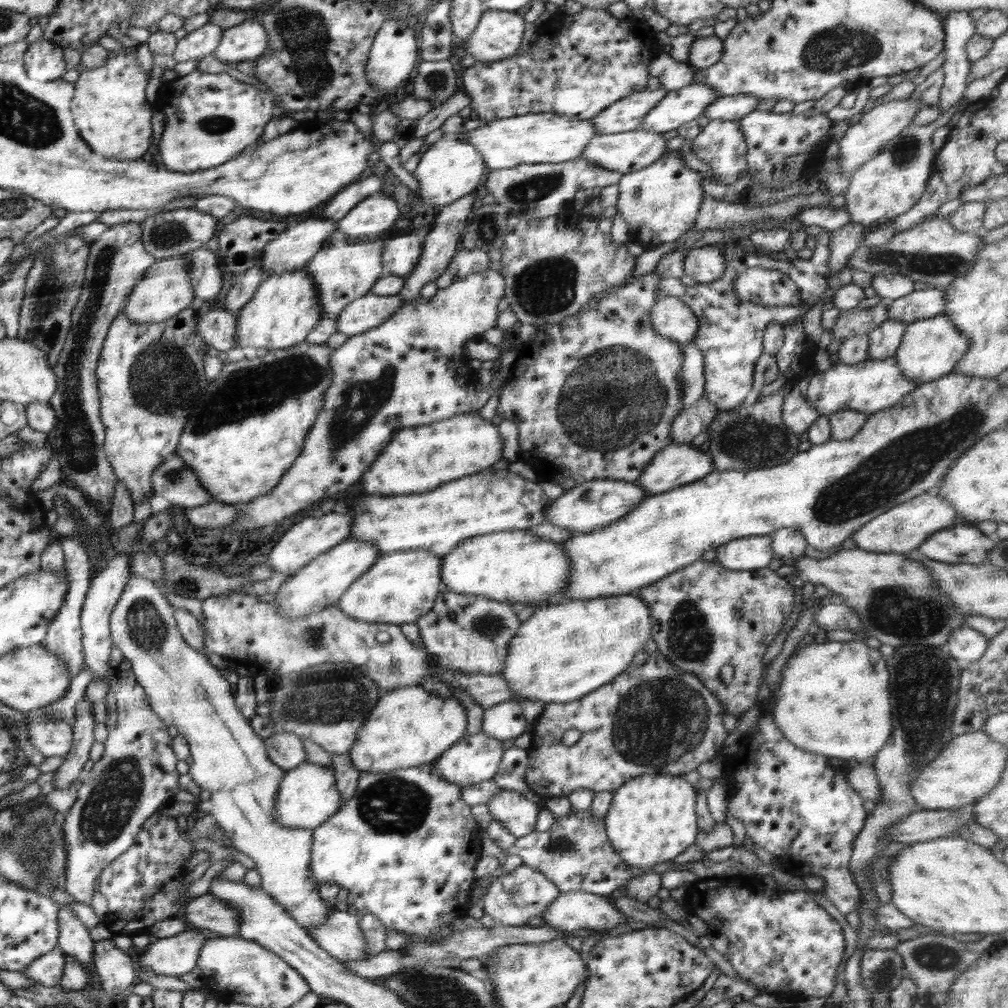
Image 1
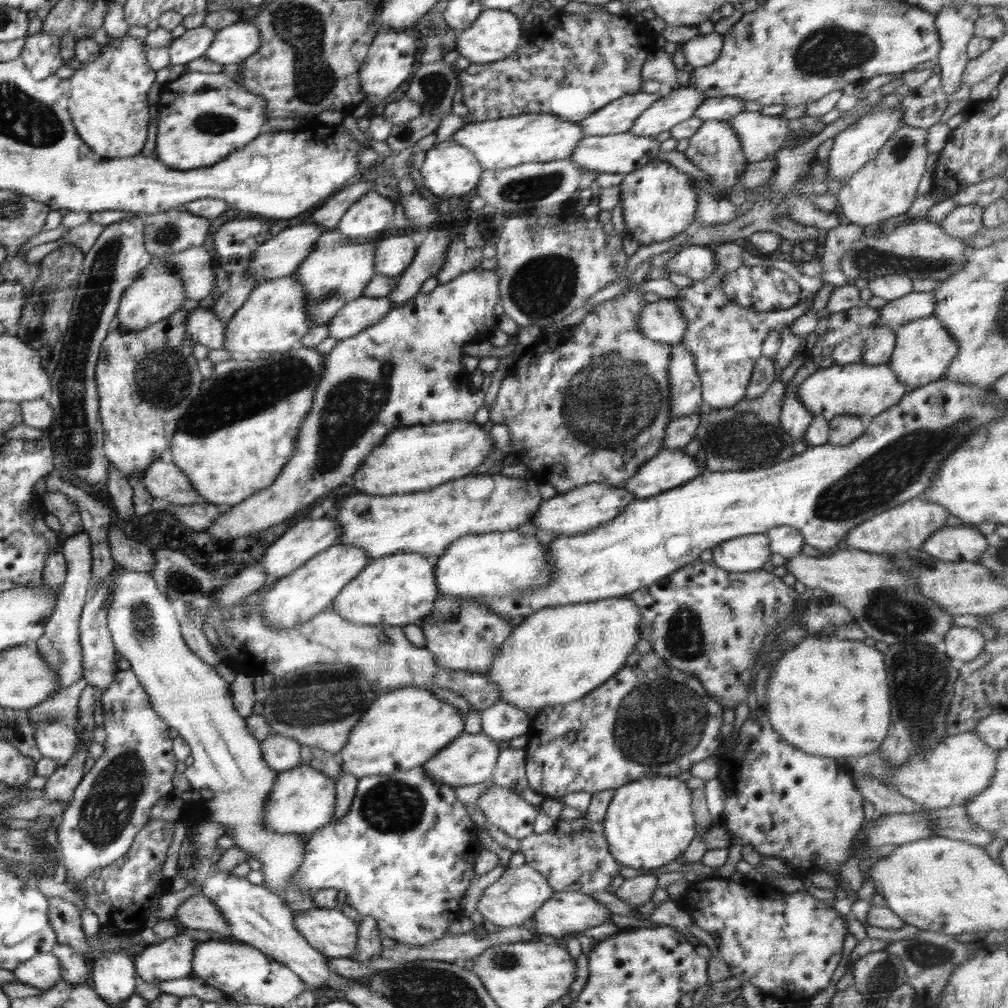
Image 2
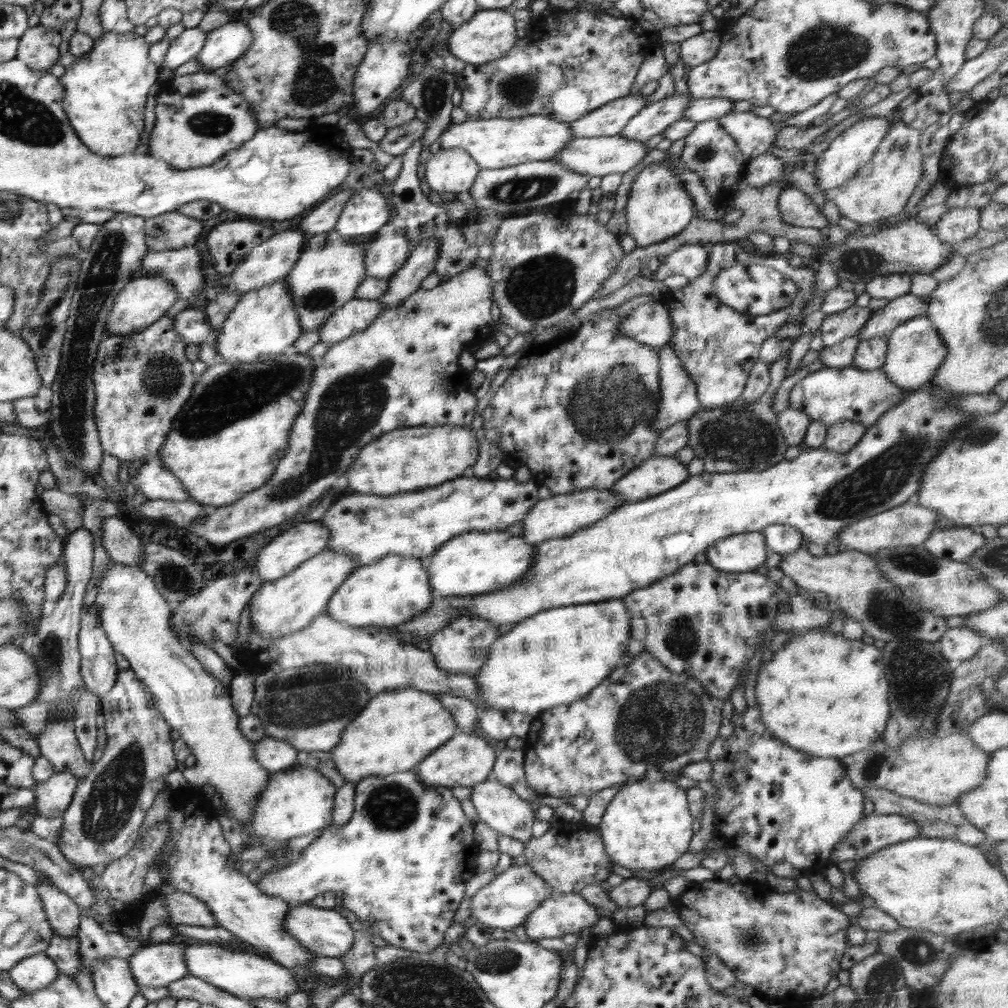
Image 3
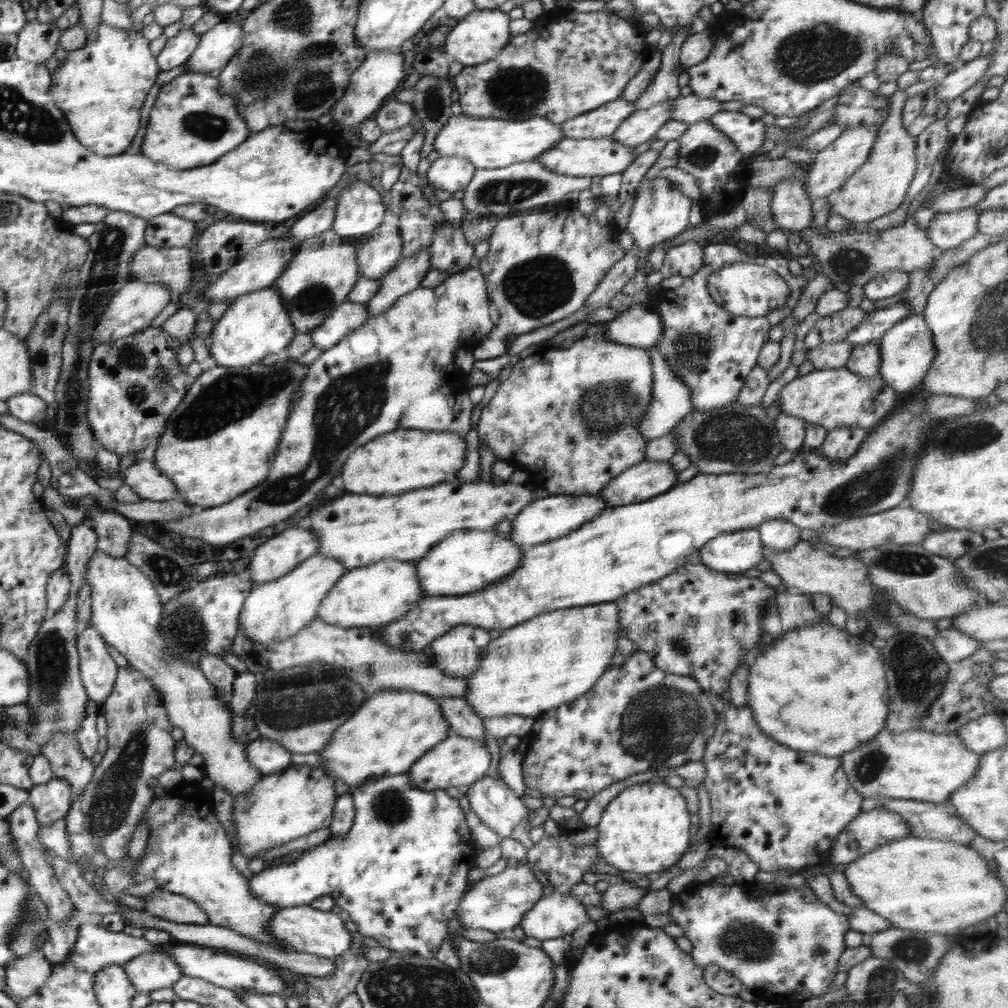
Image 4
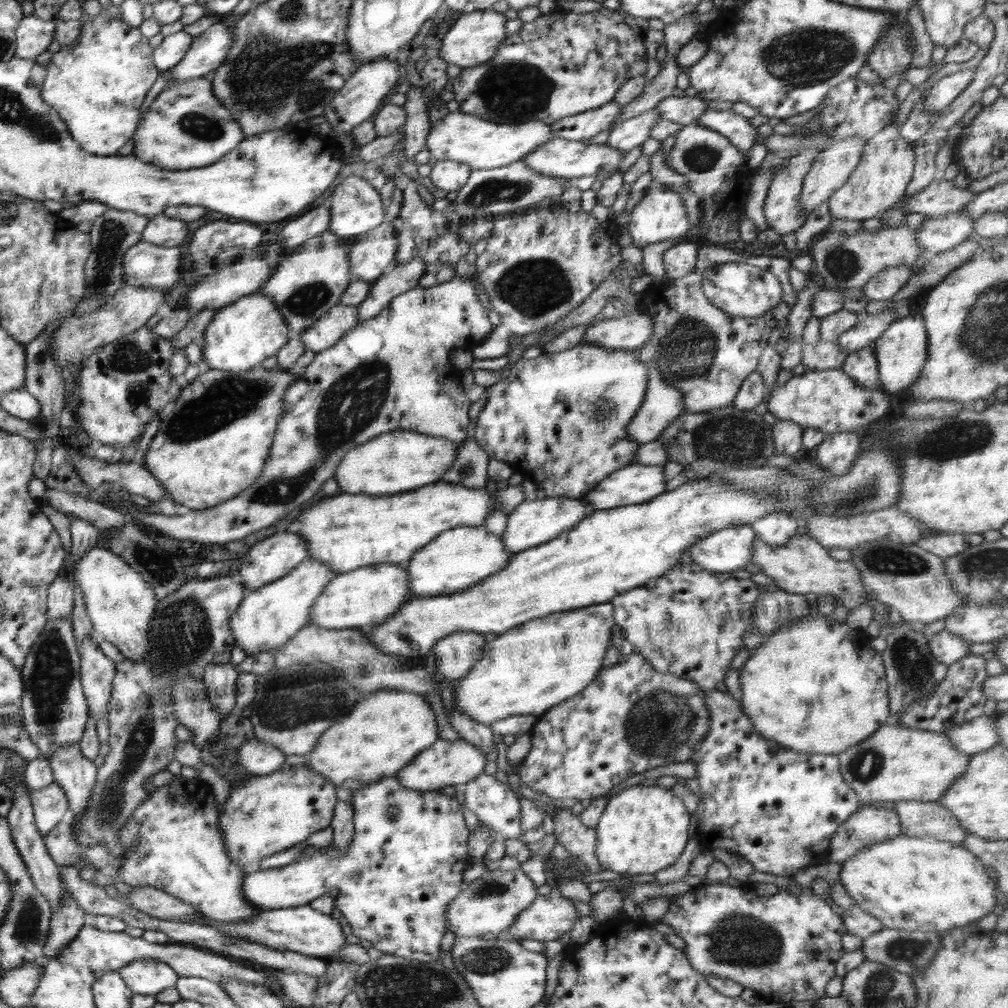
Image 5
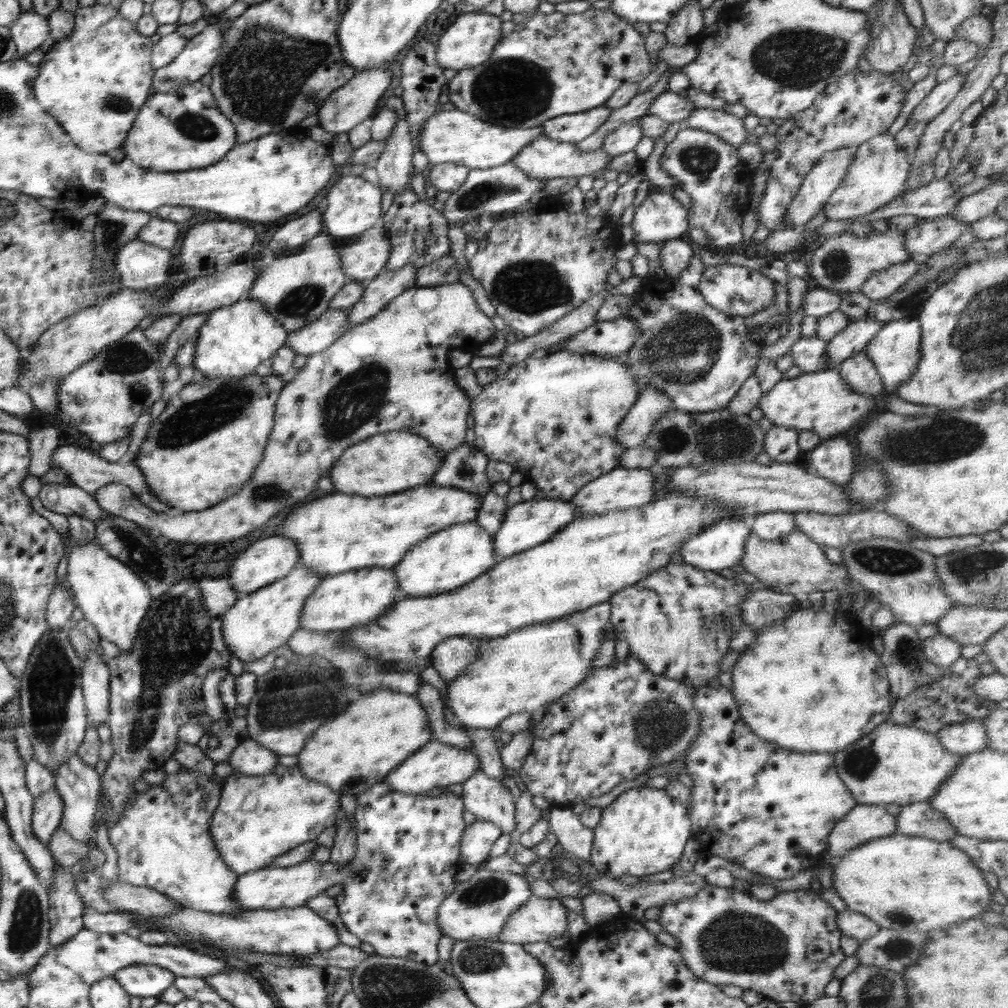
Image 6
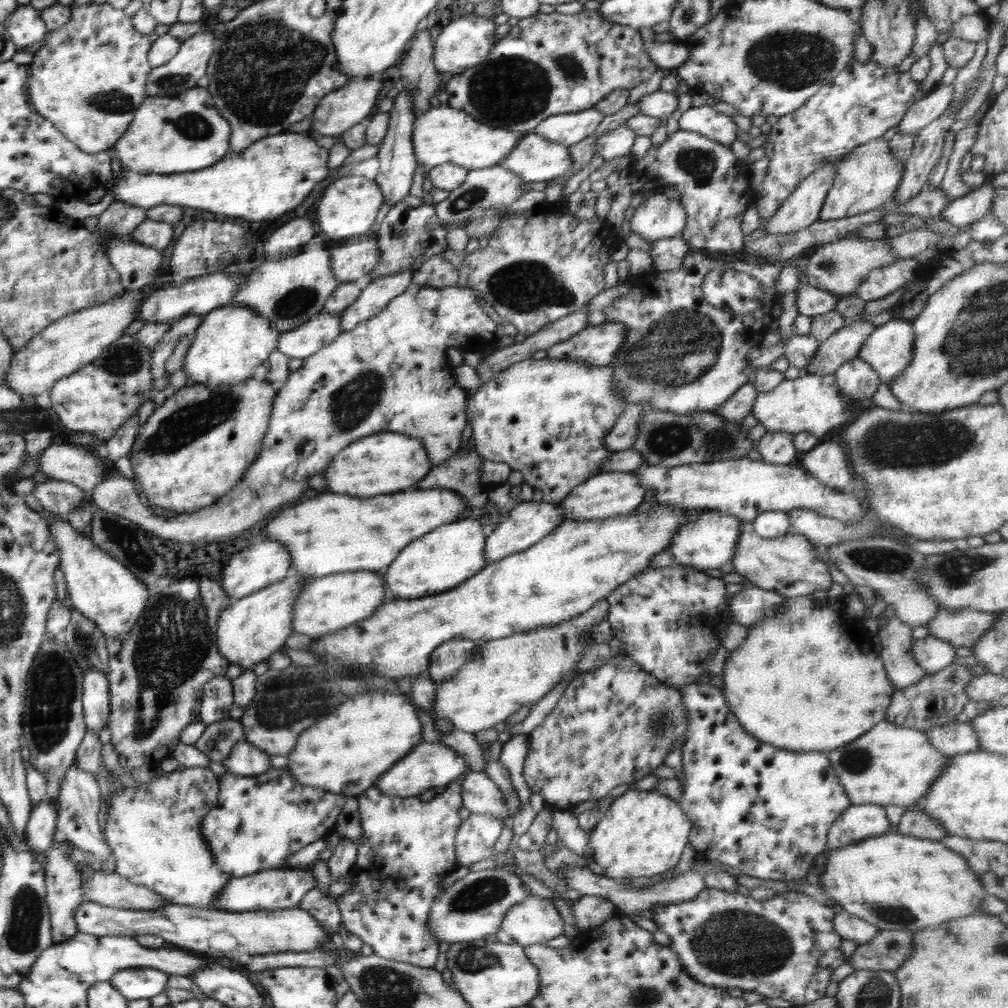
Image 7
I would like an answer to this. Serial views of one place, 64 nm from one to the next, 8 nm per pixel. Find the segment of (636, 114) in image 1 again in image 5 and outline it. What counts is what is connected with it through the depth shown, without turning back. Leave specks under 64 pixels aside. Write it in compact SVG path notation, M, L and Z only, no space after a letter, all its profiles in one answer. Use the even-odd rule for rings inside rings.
M614 101L574 116L560 118L550 123L552 138L571 141L591 139L596 134L614 128L614 120L622 114L623 106Z

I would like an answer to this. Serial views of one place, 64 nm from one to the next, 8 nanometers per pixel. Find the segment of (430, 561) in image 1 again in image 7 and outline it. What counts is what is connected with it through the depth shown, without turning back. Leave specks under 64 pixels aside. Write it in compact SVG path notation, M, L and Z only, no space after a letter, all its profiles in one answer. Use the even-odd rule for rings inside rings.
M354 571L312 577L292 604L292 632L321 637L374 616L387 602L383 571Z

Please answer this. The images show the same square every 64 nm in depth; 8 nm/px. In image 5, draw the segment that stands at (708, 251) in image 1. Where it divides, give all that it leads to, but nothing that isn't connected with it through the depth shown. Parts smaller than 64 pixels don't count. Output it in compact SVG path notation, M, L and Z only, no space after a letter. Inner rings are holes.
M691 241L675 244L663 254L664 272L668 278L679 279L696 268L698 246Z

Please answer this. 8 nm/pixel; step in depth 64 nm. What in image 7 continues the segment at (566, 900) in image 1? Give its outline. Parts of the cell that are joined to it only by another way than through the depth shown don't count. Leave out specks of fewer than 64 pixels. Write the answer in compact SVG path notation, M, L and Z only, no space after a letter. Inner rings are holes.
M528 895L504 916L496 937L503 944L518 944L526 950L532 944L547 943L563 935L564 922L549 899Z

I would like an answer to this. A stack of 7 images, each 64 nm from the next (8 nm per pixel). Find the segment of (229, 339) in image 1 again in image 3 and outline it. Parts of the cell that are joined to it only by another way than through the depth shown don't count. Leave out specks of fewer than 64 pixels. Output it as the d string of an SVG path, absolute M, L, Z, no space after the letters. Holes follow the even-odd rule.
M188 307L174 316L174 329L188 345L200 342L216 343L216 334L212 332L217 332L217 330L210 327L210 323L206 320L208 317L204 315L204 311Z

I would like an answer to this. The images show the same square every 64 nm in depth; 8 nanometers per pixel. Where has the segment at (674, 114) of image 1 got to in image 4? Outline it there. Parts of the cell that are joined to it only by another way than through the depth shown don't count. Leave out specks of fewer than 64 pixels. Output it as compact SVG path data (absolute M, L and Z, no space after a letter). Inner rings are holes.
M668 99L646 110L634 111L634 114L626 118L610 137L628 146L636 147L649 141L658 132L658 128L662 128L672 119L672 110L674 110L672 101Z

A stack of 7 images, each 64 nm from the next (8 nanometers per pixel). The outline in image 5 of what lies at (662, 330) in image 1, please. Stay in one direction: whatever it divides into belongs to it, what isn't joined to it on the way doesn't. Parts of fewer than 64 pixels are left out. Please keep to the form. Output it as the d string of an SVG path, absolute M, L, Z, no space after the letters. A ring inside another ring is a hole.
M630 311L620 318L602 319L590 325L580 343L596 343L602 347L636 349L646 344L654 334L650 315Z

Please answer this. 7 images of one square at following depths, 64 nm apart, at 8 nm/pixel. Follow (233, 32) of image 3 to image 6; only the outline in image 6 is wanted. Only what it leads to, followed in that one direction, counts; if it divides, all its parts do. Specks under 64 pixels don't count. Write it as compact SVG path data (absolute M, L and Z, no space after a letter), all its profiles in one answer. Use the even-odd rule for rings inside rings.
M208 25L200 34L193 36L176 59L165 68L156 69L153 84L155 92L180 89L208 74L217 64L224 33L215 25Z

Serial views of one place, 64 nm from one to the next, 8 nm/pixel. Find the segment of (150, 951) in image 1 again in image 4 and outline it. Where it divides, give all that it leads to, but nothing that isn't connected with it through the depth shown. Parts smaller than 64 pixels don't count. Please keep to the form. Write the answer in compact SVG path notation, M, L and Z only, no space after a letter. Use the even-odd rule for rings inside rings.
M163 950L144 952L124 964L124 968L134 988L145 993L171 987L183 976L175 959Z

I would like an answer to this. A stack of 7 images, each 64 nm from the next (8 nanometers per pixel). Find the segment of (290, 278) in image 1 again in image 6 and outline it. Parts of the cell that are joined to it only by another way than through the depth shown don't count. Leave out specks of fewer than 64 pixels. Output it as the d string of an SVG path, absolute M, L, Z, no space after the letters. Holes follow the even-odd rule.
M242 297L230 306L209 313L196 339L193 366L198 370L198 378L226 379L252 374L262 360L271 358L288 338L288 330L276 321L274 315L270 315L264 301L258 299Z

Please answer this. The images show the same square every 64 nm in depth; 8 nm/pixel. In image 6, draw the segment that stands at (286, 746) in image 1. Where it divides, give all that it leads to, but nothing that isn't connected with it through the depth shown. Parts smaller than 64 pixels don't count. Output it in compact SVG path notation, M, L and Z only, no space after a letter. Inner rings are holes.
M248 739L239 744L230 754L228 760L233 772L256 776L270 774L278 765L279 754Z

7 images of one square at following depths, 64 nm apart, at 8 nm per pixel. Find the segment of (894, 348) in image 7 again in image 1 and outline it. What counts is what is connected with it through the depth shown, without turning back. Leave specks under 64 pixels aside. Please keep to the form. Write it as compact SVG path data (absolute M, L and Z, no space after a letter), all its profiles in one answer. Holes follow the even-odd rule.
M936 315L908 323L906 334L893 356L896 357L896 364L901 368L902 375L912 379L917 387L954 370L958 360L968 352L968 346L970 339L962 331L958 331L948 315Z

